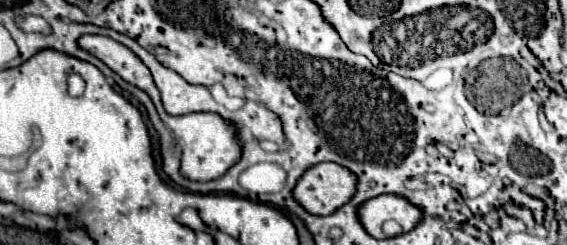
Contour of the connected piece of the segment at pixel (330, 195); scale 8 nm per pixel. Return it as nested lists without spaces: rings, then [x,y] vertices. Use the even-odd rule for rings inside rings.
[[[336,163],[310,167],[294,189],[296,201],[314,215],[330,215],[346,205],[356,193],[356,175]]]

